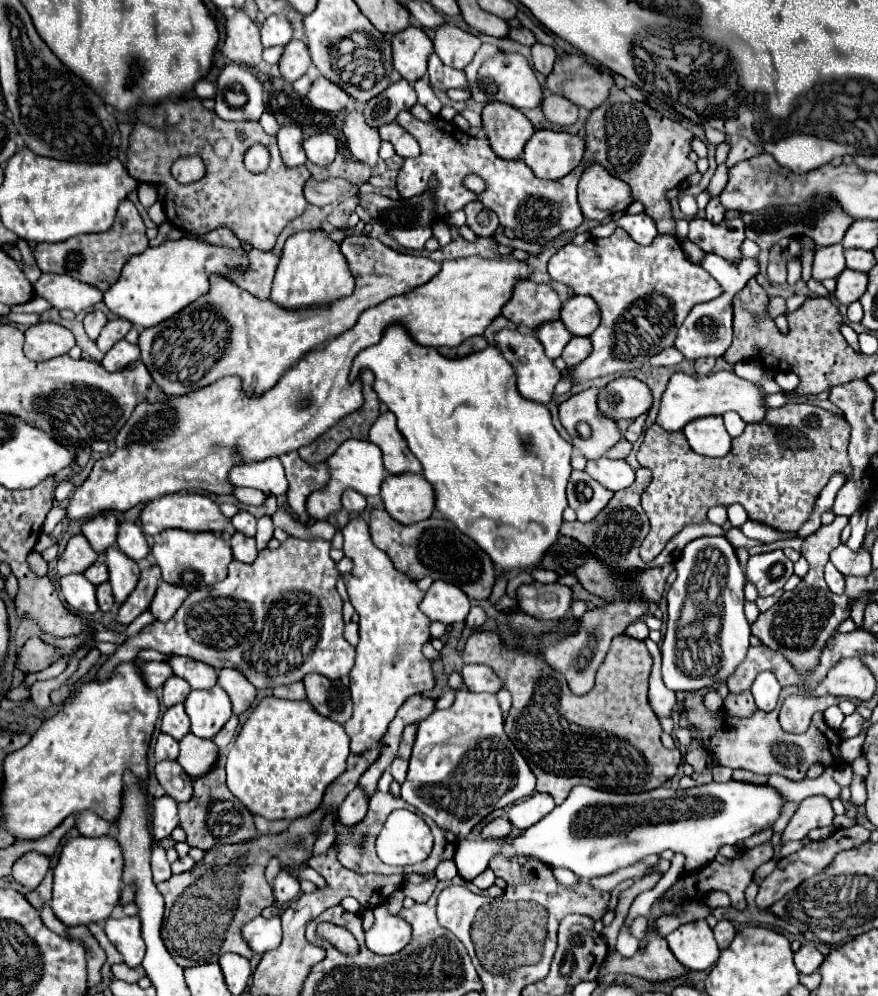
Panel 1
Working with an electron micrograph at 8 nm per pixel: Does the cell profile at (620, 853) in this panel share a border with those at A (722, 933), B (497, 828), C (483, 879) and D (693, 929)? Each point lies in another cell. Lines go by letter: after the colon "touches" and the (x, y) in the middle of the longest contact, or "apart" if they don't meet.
A: apart
B: touches (497, 837)
C: touches (479, 873)
D: apart

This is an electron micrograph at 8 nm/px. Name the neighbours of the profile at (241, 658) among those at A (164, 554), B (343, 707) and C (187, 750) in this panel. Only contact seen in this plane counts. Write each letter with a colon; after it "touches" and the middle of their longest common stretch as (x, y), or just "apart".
A: touches (226, 574)
B: touches (321, 674)
C: apart

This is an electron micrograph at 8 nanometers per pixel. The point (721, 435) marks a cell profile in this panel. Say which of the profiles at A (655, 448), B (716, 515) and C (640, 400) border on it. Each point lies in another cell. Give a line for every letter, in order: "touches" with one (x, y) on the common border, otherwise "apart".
A: touches (702, 454)
B: apart
C: apart

